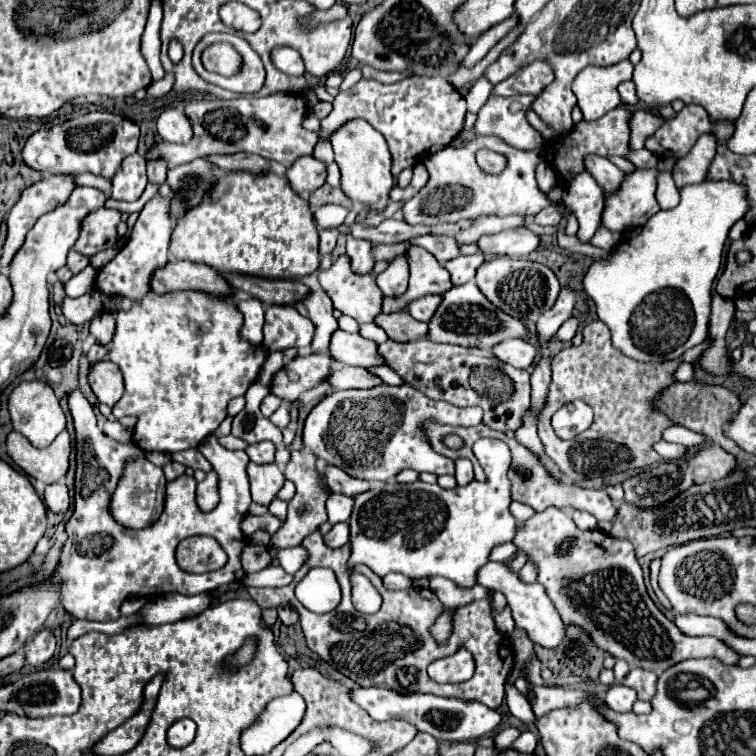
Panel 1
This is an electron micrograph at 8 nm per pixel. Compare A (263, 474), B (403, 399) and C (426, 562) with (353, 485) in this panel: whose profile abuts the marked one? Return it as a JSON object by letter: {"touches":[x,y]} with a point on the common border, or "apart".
{"A":"apart","B":{"touches":[345,471]},"C":{"touches":[361,493]}}

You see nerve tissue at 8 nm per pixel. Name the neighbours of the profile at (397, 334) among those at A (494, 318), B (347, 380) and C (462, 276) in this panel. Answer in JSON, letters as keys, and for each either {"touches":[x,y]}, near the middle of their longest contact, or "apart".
{"A":{"touches":[428,329]},"B":"apart","C":"apart"}

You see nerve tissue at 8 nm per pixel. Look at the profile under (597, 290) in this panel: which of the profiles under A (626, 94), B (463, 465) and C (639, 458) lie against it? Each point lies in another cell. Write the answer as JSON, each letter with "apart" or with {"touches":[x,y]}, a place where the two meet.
{"A":"apart","B":"apart","C":{"touches":[627,355]}}

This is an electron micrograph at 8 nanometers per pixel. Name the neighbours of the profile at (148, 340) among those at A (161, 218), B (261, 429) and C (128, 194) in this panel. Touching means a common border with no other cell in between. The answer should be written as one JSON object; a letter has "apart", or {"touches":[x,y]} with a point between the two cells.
{"A":{"touches":[142,299]},"B":{"touches":[248,388]},"C":"apart"}

